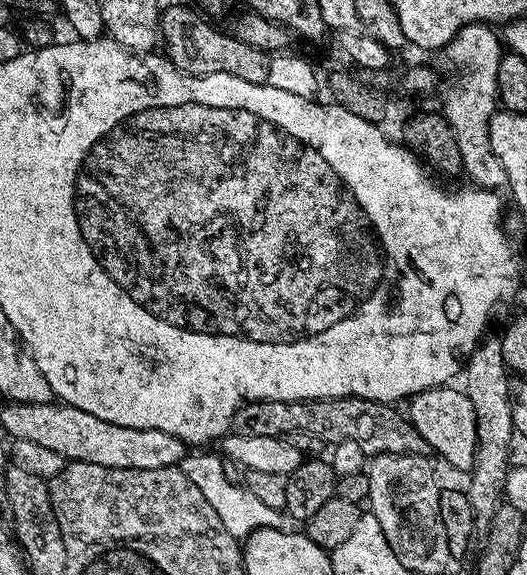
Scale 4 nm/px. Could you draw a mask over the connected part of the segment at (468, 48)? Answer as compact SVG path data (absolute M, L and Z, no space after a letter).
M474 22L471 26L460 28L460 32L456 32L453 40L446 45L444 55L446 70L450 75L444 78L444 89L441 91L443 106L440 110L455 134L465 177L470 177L475 187L498 192L506 186L506 173L504 164L500 164L496 152L492 152L490 121L500 106L498 69L504 42L499 31L497 34L494 30L497 29L493 25Z

